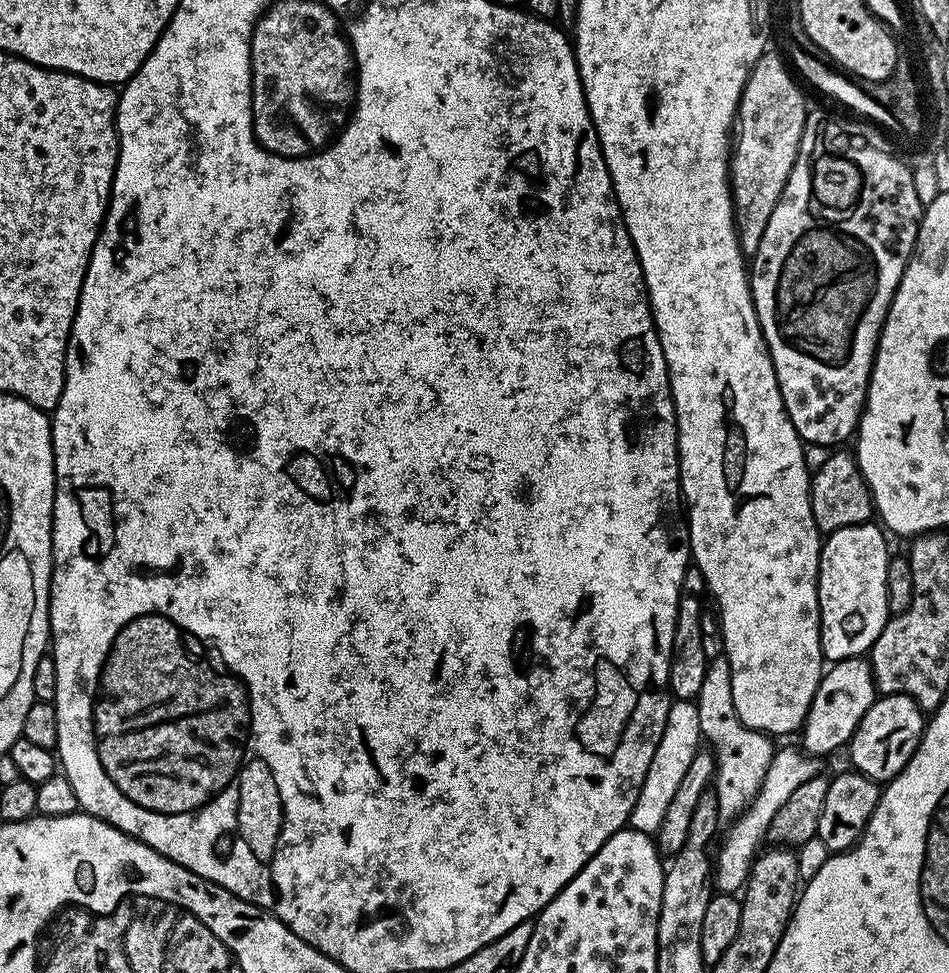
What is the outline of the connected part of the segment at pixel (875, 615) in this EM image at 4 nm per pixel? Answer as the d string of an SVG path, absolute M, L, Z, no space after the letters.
M869 522L866 524L846 526L837 532L829 532L823 541L820 550L820 573L818 574L818 602L820 603L820 649L822 650L825 661L835 662L863 657L871 649L873 642L878 638L878 634L882 634L886 622L890 619L888 591L886 590L886 566L890 559L890 551L888 552L888 544L884 541L884 536L886 537L885 529L879 523Z

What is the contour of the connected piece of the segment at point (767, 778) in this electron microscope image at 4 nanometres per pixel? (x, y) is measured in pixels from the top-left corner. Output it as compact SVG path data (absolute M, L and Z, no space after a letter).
M777 747L773 751L772 761L762 778L755 798L739 813L738 818L731 821L732 829L729 830L728 837L725 838L724 845L720 848L720 853L715 853L714 884L721 893L739 893L748 883L752 861L756 859L758 849L765 843L774 814L782 810L786 798L790 798L790 794L794 794L794 790L798 790L802 782L810 782L810 778L821 775L820 764L821 761L817 757L807 755L800 750L795 752L792 748Z

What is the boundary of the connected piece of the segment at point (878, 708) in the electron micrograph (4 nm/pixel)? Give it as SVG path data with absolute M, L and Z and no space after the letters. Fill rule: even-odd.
M881 695L866 710L860 725L856 727L846 753L852 759L851 767L877 782L887 782L902 771L920 744L926 723L925 713L909 696Z

